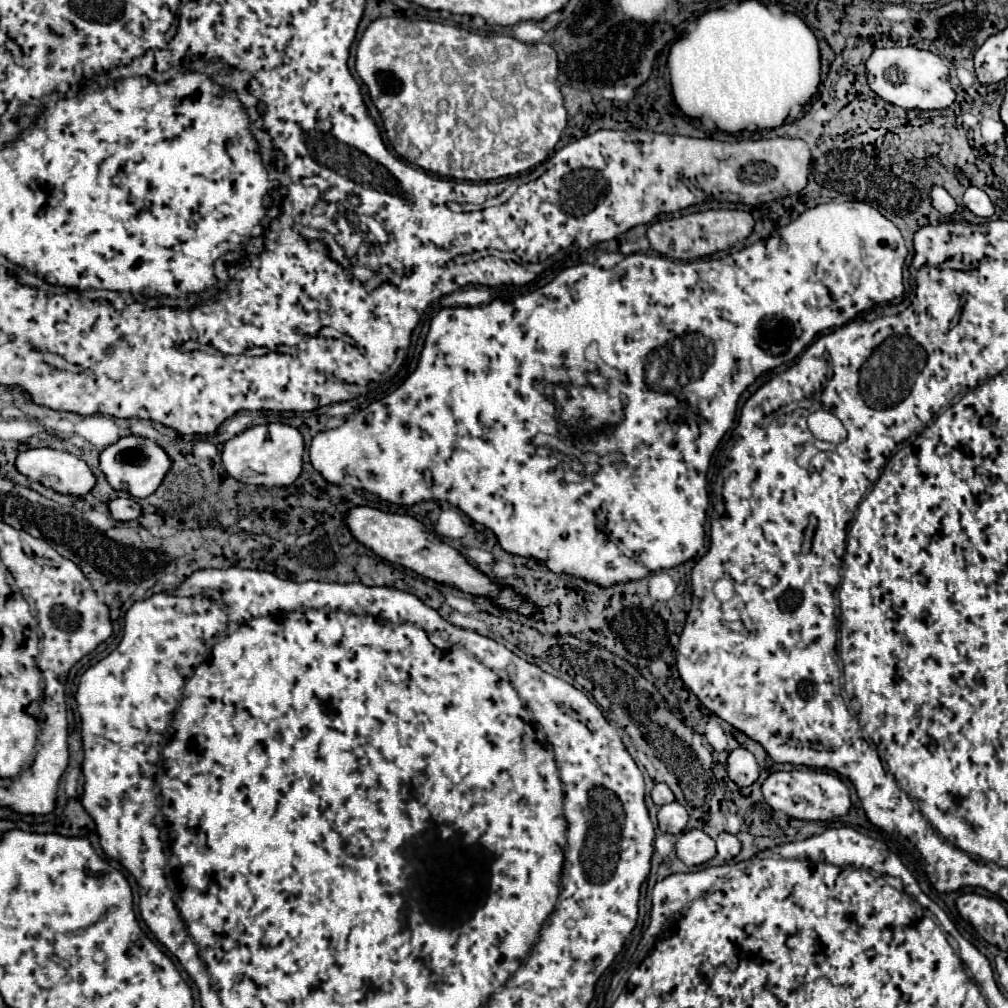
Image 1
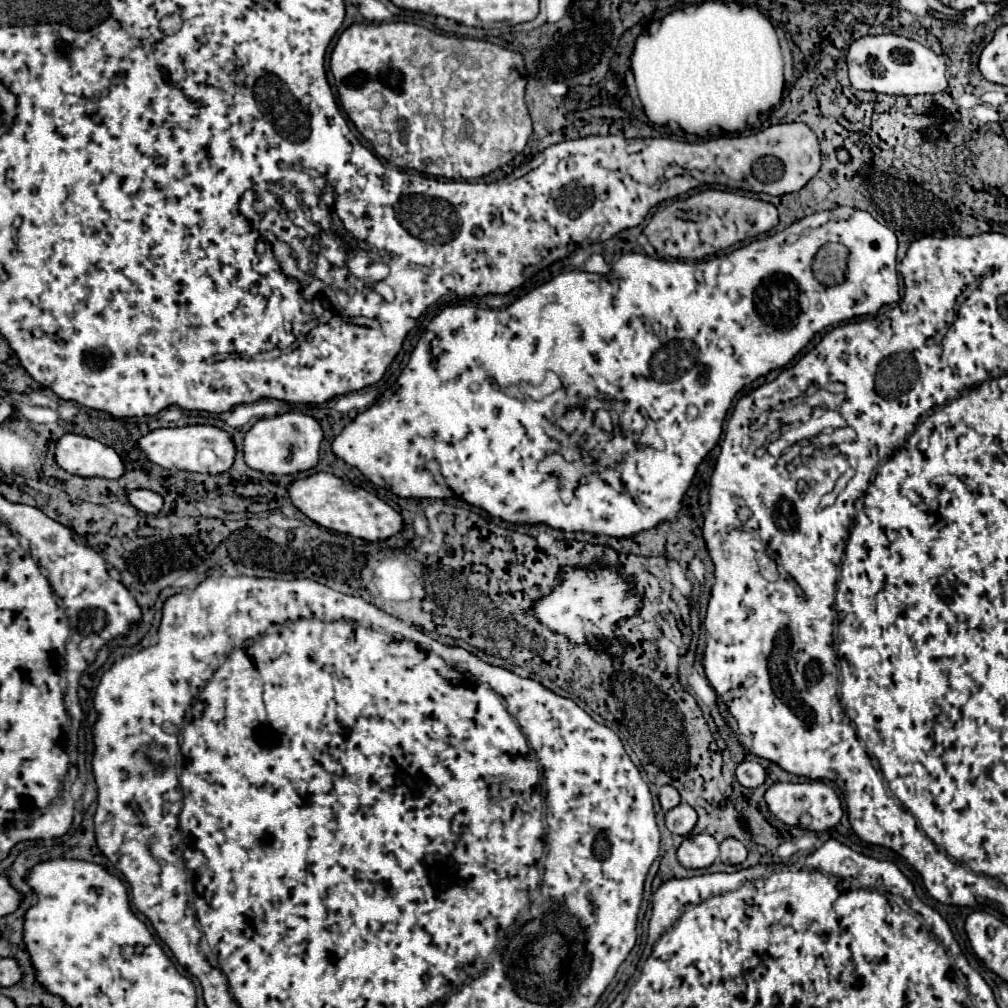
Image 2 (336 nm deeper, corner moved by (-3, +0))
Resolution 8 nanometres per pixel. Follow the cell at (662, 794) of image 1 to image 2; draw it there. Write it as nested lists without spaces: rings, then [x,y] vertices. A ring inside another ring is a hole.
[[[663,786],[661,792],[659,792],[659,802],[661,802],[661,808],[667,812],[667,810],[675,808],[681,802],[681,798],[679,798],[679,792],[673,786]]]

